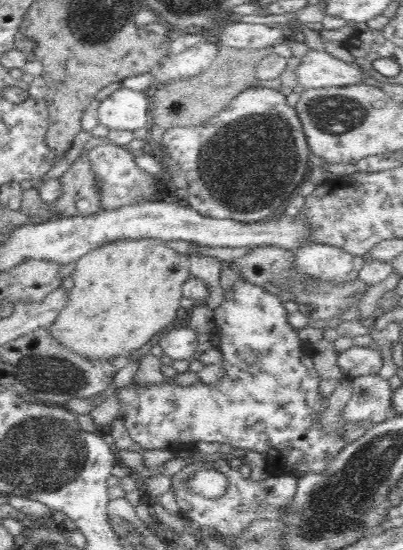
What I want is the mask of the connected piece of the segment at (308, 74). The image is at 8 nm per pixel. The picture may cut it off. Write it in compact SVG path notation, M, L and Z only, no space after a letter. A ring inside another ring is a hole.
M309 49L301 58L296 74L298 84L306 90L330 86L351 86L369 78L369 73L363 71L356 62L344 62L327 53L325 49Z

